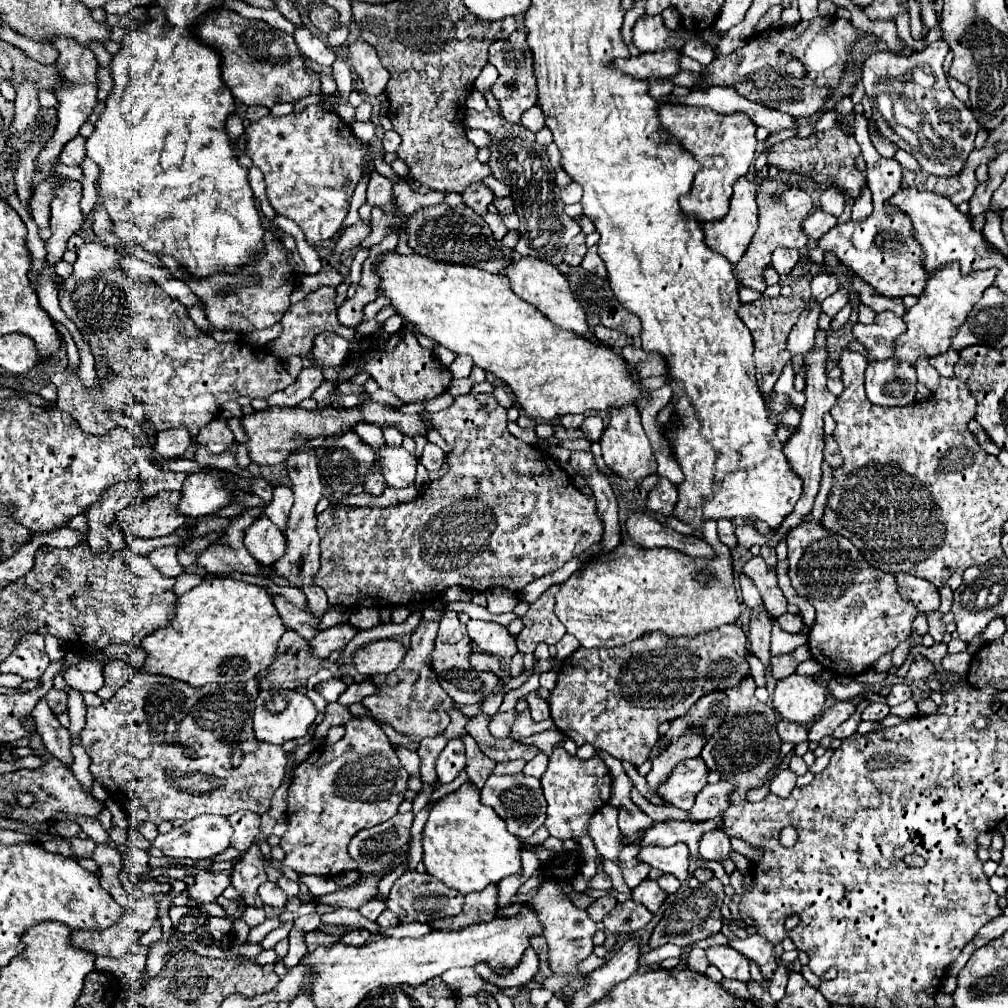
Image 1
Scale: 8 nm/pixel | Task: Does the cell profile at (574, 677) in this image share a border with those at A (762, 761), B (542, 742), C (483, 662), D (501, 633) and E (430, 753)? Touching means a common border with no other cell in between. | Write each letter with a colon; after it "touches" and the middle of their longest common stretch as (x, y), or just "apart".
A: touches (739, 683)
B: touches (560, 730)
C: apart
D: apart
E: apart

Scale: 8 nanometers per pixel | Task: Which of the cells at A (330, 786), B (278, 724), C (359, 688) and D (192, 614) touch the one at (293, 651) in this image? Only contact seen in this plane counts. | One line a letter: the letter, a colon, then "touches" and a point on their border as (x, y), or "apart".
A: apart
B: touches (278, 687)
C: apart
D: touches (276, 650)

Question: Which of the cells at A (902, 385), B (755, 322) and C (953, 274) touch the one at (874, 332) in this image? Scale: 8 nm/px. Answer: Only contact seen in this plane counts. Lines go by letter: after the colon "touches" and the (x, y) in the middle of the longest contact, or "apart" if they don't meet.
A: touches (880, 360)
B: apart
C: touches (898, 336)

